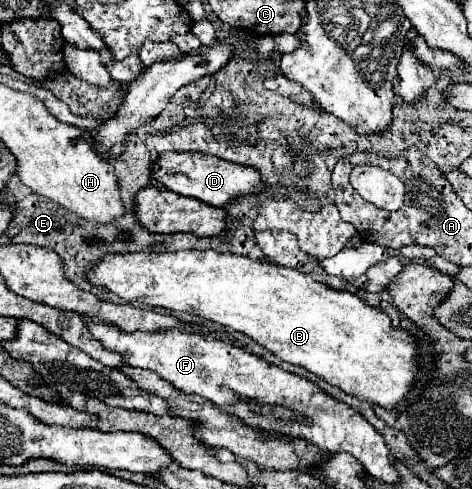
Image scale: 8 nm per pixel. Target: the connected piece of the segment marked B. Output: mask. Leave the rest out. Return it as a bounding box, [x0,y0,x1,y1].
[90,250,420,410]

